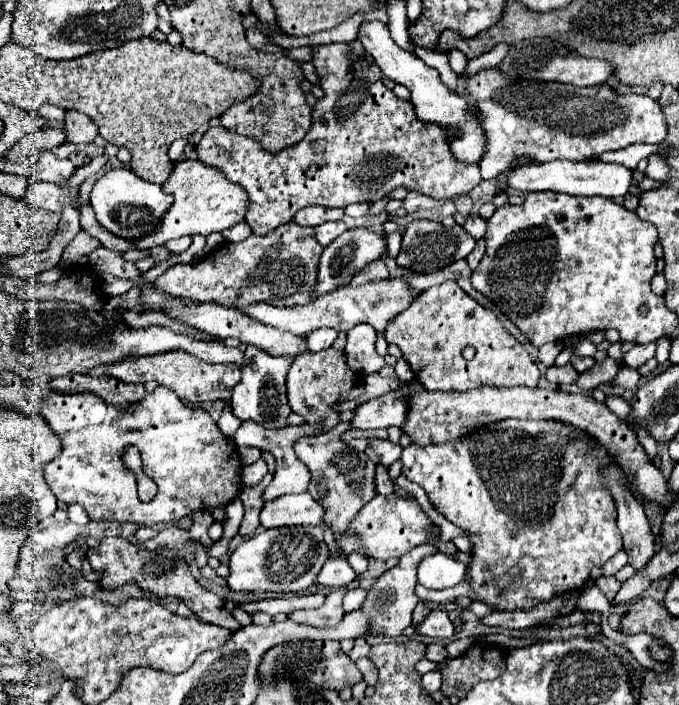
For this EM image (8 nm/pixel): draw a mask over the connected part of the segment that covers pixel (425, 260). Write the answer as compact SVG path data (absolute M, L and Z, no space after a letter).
M413 220L405 228L401 252L397 256L397 264L411 268L415 272L435 272L439 268L445 268L445 266L465 258L473 248L475 248L475 238L471 238L467 232L463 232L463 226L459 226L459 224L445 228L439 222Z

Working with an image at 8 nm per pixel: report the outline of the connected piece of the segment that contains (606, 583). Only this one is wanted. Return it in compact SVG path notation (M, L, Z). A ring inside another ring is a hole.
M613 576L611 578L597 578L595 584L607 596L607 600L613 600L615 594L617 594L617 590L619 590L619 582Z

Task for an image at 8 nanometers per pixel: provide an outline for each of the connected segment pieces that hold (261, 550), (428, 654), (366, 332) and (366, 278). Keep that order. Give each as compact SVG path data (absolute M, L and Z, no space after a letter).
M321 526L271 528L239 544L229 560L227 584L231 590L283 590L299 592L309 588L329 558Z
M427 644L427 650L425 650L425 658L437 662L437 664L443 664L447 660L447 650L445 646L441 644Z
M359 324L347 332L347 364L359 372L359 376L373 374L385 364L385 360L375 352L375 336L377 334L367 324Z
M377 258L354 276L351 286L359 286L359 284L366 284L375 280L385 280L385 278L389 278L387 264L383 258Z

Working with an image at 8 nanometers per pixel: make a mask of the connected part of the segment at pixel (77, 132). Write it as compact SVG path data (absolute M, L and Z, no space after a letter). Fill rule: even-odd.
M67 110L65 132L69 136L69 142L87 144L87 142L93 142L93 138L97 136L97 126L93 124L93 120L89 120L89 116L75 112L75 110Z

